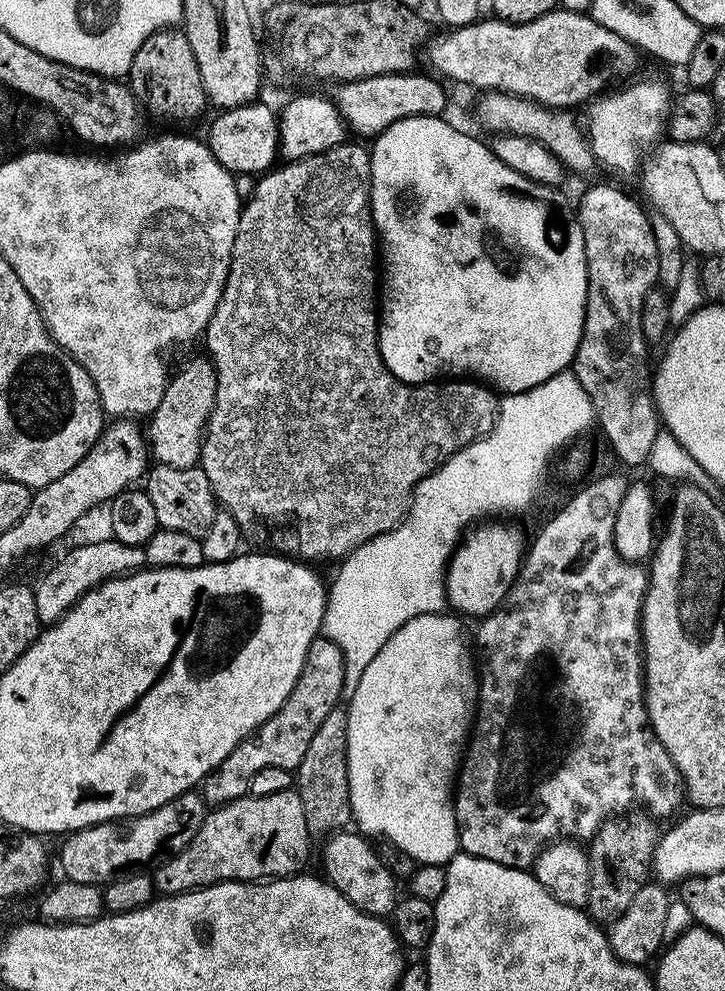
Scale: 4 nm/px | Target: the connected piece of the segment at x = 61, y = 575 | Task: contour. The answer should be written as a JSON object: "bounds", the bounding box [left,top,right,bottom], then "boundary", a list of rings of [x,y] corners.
{"bounds":[34,538,145,626],"boundary":[[[114,538],[96,540],[93,544],[80,544],[72,548],[37,584],[34,584],[34,602],[38,605],[41,625],[51,626],[70,611],[92,588],[105,580],[131,574],[145,567],[144,549],[138,544],[123,544]]]}

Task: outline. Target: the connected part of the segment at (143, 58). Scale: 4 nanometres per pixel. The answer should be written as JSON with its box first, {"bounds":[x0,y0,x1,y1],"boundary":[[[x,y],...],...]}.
{"bounds":[126,30,210,124],"boundary":[[[183,30],[155,32],[150,38],[146,38],[146,42],[138,46],[138,54],[134,54],[134,62],[126,80],[136,99],[160,120],[184,124],[187,120],[198,119],[203,114],[204,107],[209,107],[210,104],[208,95],[204,93],[198,58],[194,58],[194,50],[190,50],[190,42]]]}

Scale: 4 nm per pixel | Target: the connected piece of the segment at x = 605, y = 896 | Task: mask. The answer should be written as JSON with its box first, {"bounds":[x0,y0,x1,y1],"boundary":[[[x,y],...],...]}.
{"bounds":[586,810,662,920],"boundary":[[[632,810],[606,820],[592,837],[586,911],[593,920],[616,920],[626,910],[626,906],[634,902],[634,894],[638,894],[638,890],[644,887],[650,876],[650,865],[652,856],[656,853],[656,844],[662,835],[661,829],[656,829],[656,824],[657,821],[643,811]]]}

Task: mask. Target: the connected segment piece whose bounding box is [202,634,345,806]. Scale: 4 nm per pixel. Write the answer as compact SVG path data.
M318 635L310 642L310 650L306 650L306 658L302 662L302 670L298 674L298 682L294 682L294 690L282 702L282 706L266 722L262 722L218 762L214 770L210 770L202 781L202 795L205 805L219 806L229 804L238 798L249 795L248 787L258 774L258 770L266 770L266 766L278 766L295 770L298 768L310 740L322 726L326 716L340 703L344 690L344 659L342 650L330 642L330 638Z

